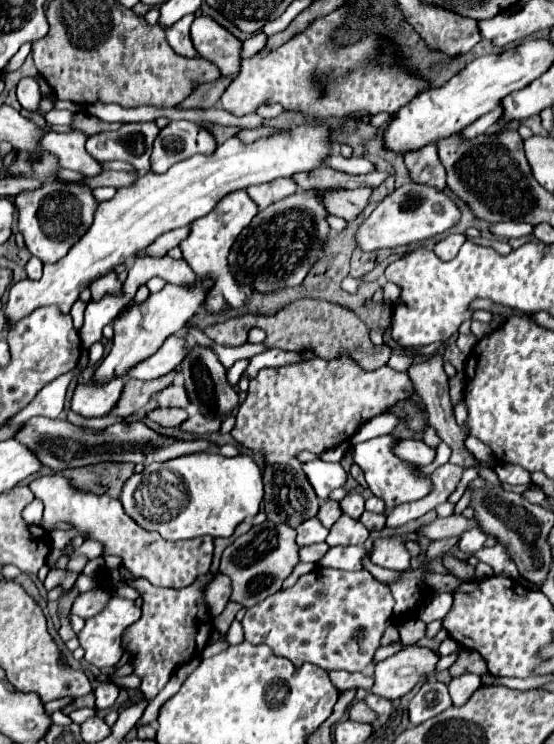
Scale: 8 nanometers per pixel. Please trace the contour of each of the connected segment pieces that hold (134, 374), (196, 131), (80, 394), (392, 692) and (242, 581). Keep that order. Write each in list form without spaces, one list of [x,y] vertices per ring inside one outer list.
[[[171,336],[165,340],[165,344],[147,360],[135,364],[125,372],[125,378],[137,378],[137,380],[155,380],[171,370],[175,370],[181,360],[185,358],[185,352],[189,352],[189,342],[181,336]]]
[[[169,122],[153,144],[151,170],[167,172],[175,162],[181,162],[195,154],[213,154],[217,148],[215,136],[195,122]]]
[[[113,378],[103,386],[97,386],[93,382],[77,384],[71,396],[71,410],[85,418],[105,416],[113,404],[117,404],[123,384],[123,378]]]
[[[401,648],[397,654],[385,658],[375,666],[375,684],[371,688],[371,694],[387,700],[399,700],[419,682],[433,676],[437,660],[439,656],[429,648]]]
[[[265,520],[259,526],[253,526],[247,534],[239,536],[231,546],[223,550],[219,572],[231,578],[231,596],[229,600],[241,604],[243,608],[251,608],[265,600],[269,594],[281,590],[283,580],[291,574],[297,560],[297,544],[295,530],[289,524],[273,524]]]

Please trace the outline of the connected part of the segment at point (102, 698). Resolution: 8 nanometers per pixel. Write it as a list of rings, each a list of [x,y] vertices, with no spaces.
[[[101,682],[97,688],[95,688],[95,704],[99,710],[103,708],[111,708],[113,702],[117,700],[119,696],[119,688],[111,682]]]

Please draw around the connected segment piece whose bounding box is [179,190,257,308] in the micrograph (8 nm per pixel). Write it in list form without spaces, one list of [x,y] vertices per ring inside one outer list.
[[[245,190],[243,192],[231,192],[223,200],[217,202],[217,206],[211,214],[207,214],[201,220],[195,220],[191,224],[189,236],[179,242],[179,248],[181,248],[183,258],[189,264],[189,268],[197,276],[217,276],[217,292],[223,294],[223,298],[235,308],[243,308],[245,294],[239,292],[239,286],[235,284],[235,278],[233,278],[229,264],[227,264],[227,256],[229,256],[229,250],[231,250],[233,242],[237,240],[239,232],[245,226],[249,226],[249,222],[253,220],[255,214],[257,214],[257,204],[253,204],[253,200],[249,200]]]

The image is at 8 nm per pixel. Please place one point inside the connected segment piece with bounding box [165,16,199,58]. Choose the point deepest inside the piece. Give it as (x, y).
(178, 37)

